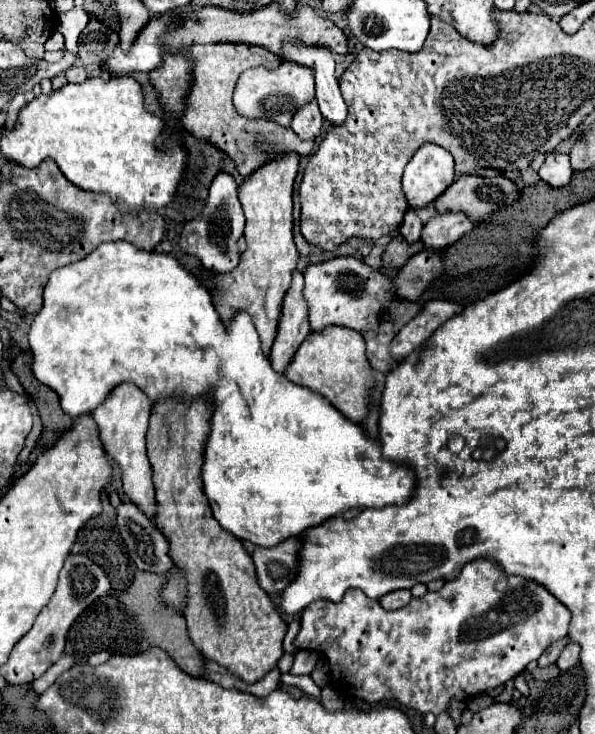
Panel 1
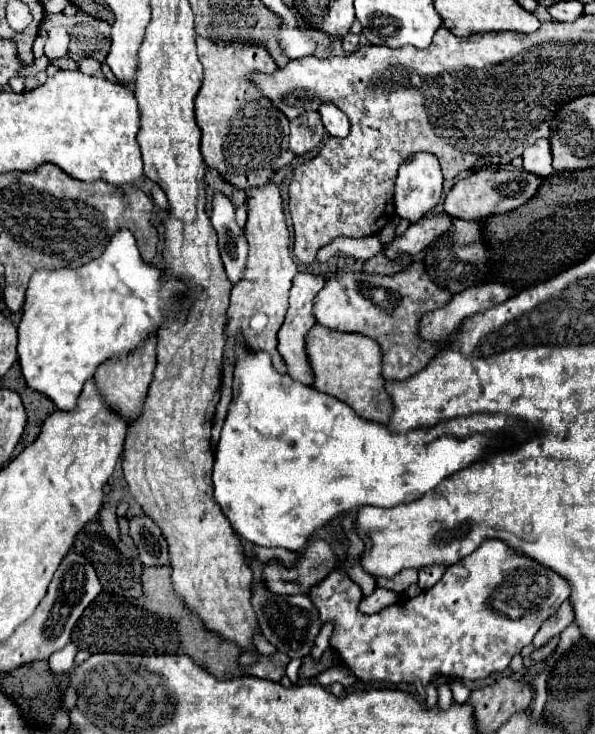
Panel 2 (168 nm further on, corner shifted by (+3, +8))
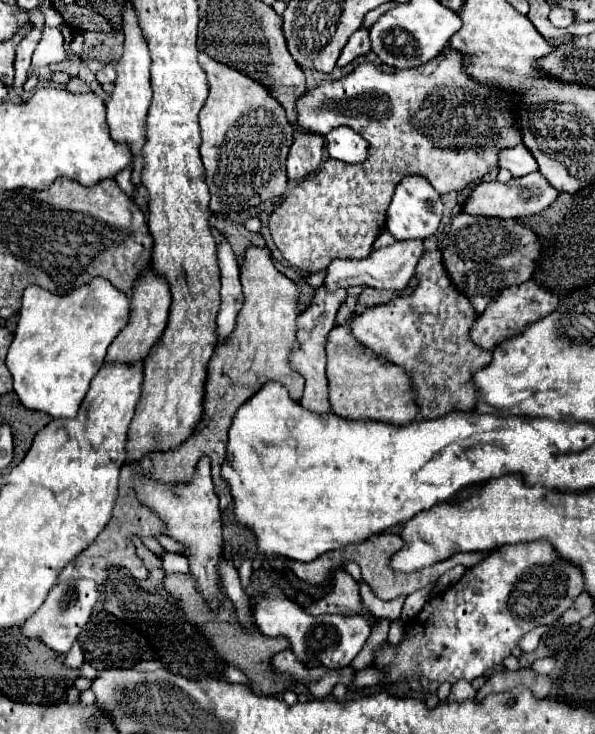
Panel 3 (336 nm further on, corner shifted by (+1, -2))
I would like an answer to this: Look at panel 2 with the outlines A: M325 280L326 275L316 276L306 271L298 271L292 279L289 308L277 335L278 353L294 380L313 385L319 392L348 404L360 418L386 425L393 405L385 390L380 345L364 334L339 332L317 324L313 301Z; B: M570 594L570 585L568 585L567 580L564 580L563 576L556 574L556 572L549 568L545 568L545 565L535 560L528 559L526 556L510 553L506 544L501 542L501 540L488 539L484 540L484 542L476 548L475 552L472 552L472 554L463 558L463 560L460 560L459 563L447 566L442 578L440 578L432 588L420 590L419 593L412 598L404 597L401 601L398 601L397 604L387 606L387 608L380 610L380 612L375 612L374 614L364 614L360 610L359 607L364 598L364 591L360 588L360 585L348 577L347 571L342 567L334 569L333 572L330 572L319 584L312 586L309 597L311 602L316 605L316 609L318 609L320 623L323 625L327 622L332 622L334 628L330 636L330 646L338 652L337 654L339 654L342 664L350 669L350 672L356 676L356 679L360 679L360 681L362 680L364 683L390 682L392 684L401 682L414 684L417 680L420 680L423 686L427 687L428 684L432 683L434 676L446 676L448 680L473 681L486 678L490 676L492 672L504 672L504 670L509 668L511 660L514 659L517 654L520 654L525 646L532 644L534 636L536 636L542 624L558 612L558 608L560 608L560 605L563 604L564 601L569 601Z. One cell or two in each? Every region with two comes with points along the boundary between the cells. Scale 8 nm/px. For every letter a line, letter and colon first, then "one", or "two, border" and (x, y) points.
A: two, border (316, 324), (304, 335), (304, 350), (307, 363), (312, 372), (313, 384)
B: one

